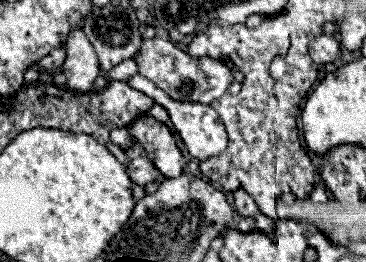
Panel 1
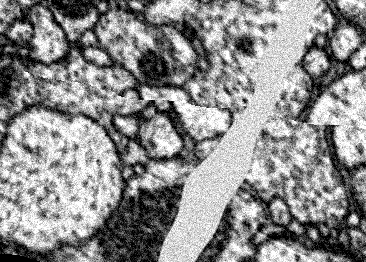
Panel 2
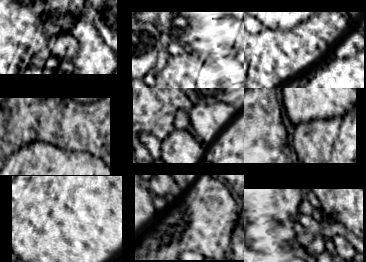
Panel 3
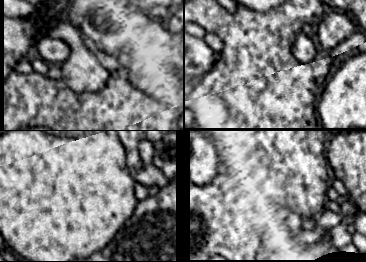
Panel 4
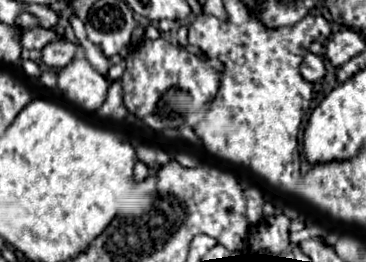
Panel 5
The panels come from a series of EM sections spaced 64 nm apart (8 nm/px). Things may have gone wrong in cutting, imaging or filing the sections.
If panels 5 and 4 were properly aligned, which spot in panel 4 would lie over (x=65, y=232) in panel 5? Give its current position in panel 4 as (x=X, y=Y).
(x=70, y=245)

